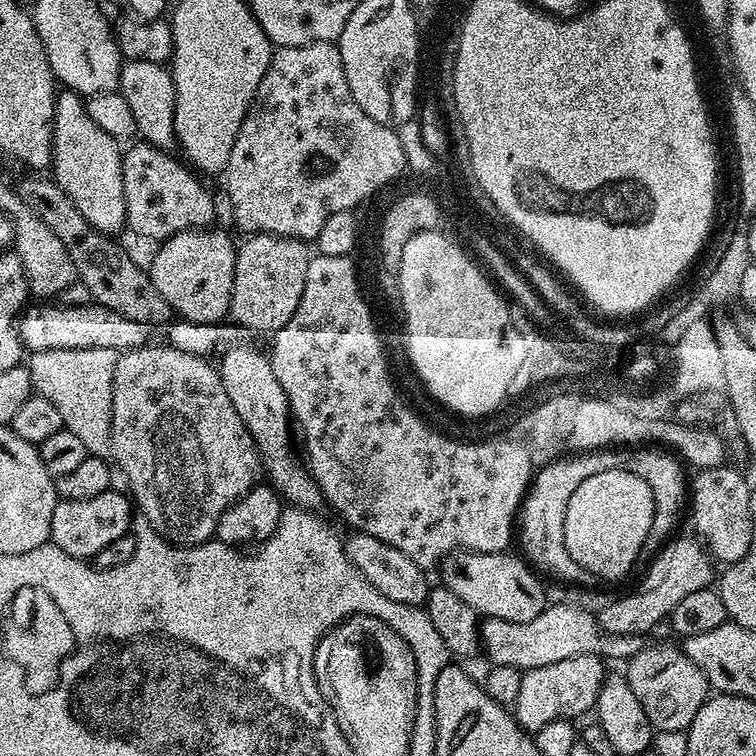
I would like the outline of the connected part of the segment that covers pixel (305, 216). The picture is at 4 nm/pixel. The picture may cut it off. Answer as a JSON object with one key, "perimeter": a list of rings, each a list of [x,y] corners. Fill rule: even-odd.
{"perimeter":[[[335,43],[307,44],[301,48],[277,47],[272,53],[272,61],[258,86],[256,96],[252,99],[252,105],[248,107],[246,118],[238,130],[234,150],[230,150],[230,162],[226,169],[228,200],[232,203],[232,216],[244,234],[269,232],[272,236],[289,236],[295,240],[312,242],[315,241],[318,230],[322,230],[326,218],[330,218],[330,214],[359,209],[358,206],[363,200],[370,199],[379,188],[386,187],[400,171],[403,173],[405,168],[399,131],[382,122],[374,122],[374,118],[370,118],[370,114],[366,114],[366,110],[362,110],[362,106],[358,106],[358,102],[354,102],[354,94],[350,94],[350,86],[346,82],[342,54]]]}

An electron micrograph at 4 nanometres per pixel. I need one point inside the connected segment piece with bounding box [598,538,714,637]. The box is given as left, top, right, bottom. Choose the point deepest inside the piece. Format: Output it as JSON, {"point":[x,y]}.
{"point":[682,566]}

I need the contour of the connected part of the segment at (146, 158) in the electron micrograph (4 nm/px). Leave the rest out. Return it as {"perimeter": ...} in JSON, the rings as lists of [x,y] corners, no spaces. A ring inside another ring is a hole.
{"perimeter":[[[143,142],[133,143],[132,146],[129,152],[127,149],[122,155],[122,190],[126,190],[127,227],[133,228],[138,235],[145,236],[148,240],[156,240],[155,242],[169,240],[180,232],[209,227],[216,216],[216,200],[200,181],[203,179],[183,159],[175,160],[171,151]]]}

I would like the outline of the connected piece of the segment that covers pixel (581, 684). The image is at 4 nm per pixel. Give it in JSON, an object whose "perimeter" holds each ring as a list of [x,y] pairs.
{"perimeter":[[[598,656],[562,658],[562,662],[550,662],[550,666],[538,666],[524,672],[522,687],[514,705],[516,721],[525,733],[535,734],[555,720],[575,721],[583,712],[591,713],[596,706],[600,688],[606,675],[605,661]]]}

